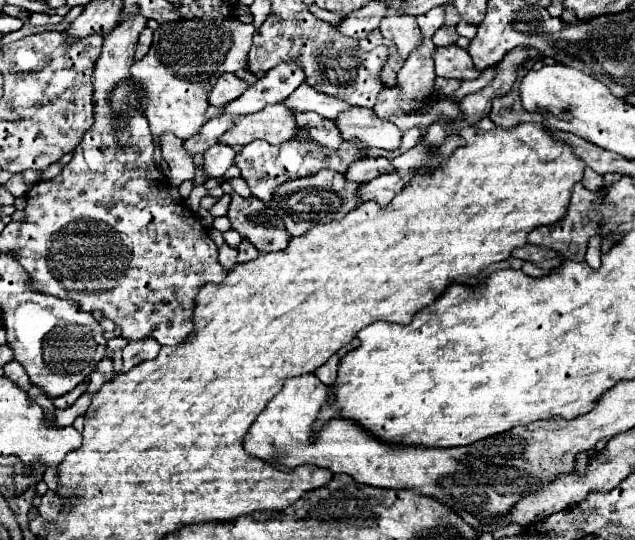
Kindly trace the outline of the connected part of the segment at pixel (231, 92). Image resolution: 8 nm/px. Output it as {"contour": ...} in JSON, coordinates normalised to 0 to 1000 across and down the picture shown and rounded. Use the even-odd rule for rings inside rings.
{"contour":[[[353,135],[343,143],[340,161],[331,169],[328,187],[337,198],[353,198],[359,187],[369,187],[375,176],[381,176],[387,169],[391,154],[378,143],[372,143],[369,135]]]}

